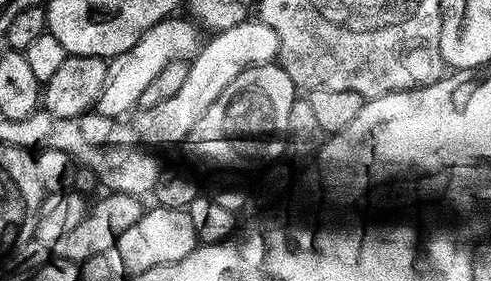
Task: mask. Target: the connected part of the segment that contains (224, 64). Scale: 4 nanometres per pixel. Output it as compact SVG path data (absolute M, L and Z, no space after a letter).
M250 19L235 27L214 32L213 37L198 48L189 66L189 74L179 88L179 95L171 95L171 99L163 99L150 109L141 109L131 117L131 126L136 140L145 147L150 145L177 145L186 140L189 132L203 119L207 107L223 95L223 91L240 73L256 65L271 65L277 61L279 39L271 27L267 27L259 19Z

